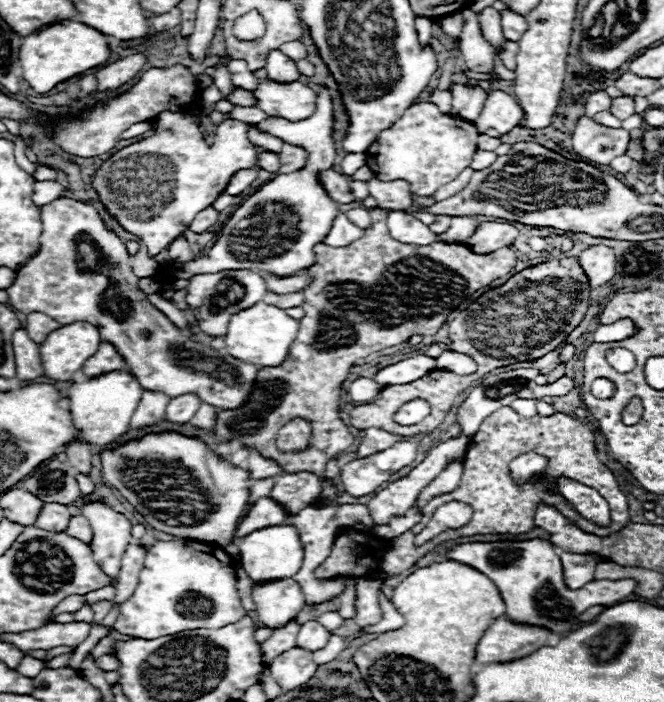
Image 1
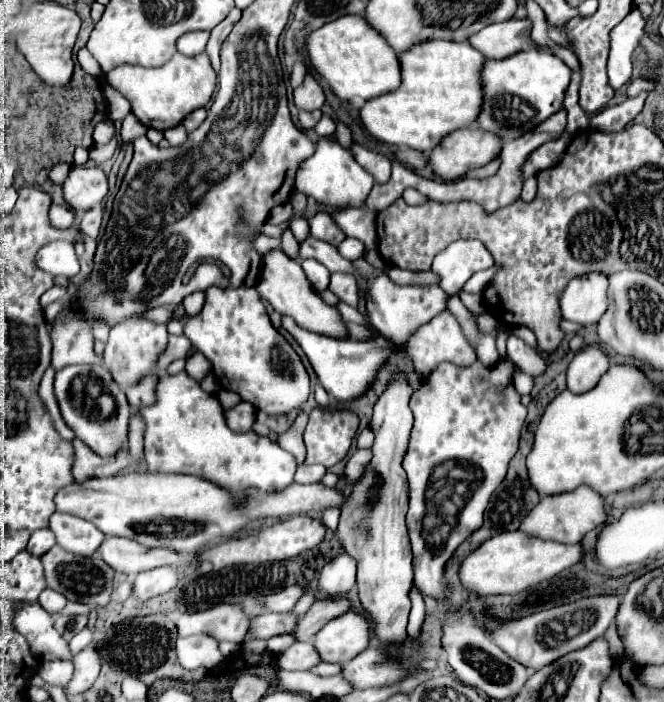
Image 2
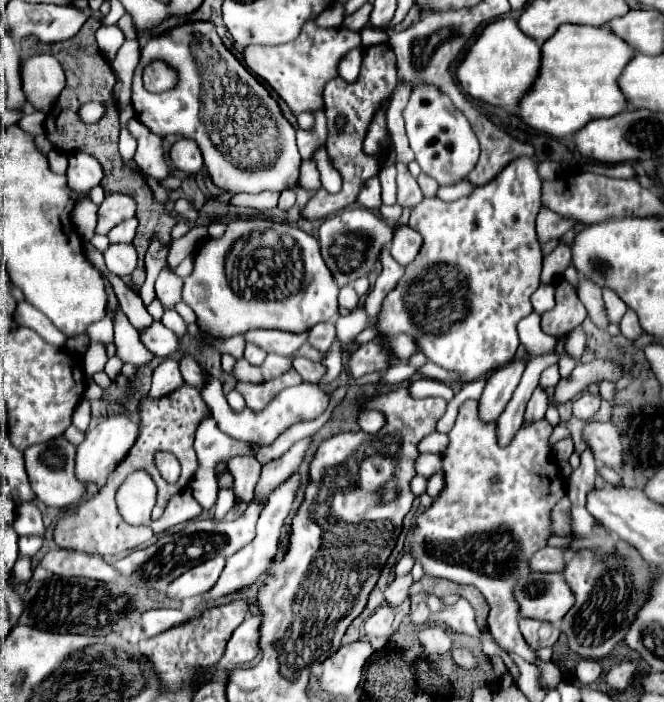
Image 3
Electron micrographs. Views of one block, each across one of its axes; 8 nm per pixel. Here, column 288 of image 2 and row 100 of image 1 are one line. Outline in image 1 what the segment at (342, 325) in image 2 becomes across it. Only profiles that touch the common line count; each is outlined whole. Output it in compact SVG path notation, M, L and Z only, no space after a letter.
M260 80L254 92L256 106L268 116L280 116L290 122L310 118L316 110L316 92L302 82L274 84L270 80Z

